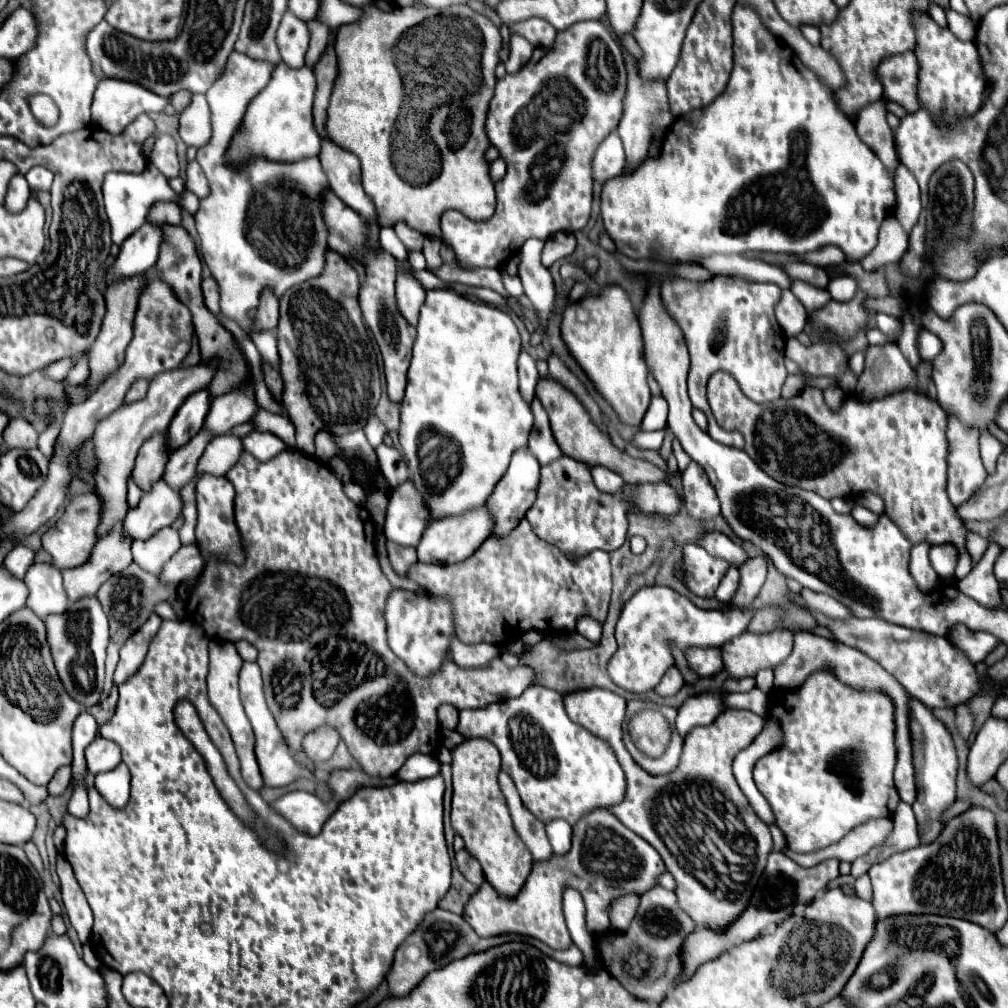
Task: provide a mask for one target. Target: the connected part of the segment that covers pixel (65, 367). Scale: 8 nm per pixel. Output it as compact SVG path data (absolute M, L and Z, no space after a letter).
M71 357L54 362L44 370L44 373L46 377L60 381L66 377L66 374L69 372L75 361L76 359Z

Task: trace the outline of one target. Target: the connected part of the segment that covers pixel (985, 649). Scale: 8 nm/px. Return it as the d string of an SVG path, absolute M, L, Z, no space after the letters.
M962 624L952 628L948 639L974 664L982 662L988 656L988 652L992 652L1000 644L1000 640L992 634L984 631L971 632Z

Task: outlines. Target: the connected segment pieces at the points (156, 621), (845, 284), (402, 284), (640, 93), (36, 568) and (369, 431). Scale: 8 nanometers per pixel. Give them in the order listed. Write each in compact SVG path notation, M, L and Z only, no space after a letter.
M152 614L150 620L144 622L126 640L126 644L120 650L120 662L118 662L118 668L114 672L114 684L122 684L128 676L132 676L140 668L140 664L148 652L148 644L152 642L156 632L160 630L160 624L162 624L162 618L158 614Z
M838 276L838 278L832 278L828 282L826 290L830 292L832 300L836 300L836 302L848 302L848 300L854 298L854 294L858 290L858 284L850 276Z
M398 270L396 278L396 306L408 324L418 324L418 312L424 304L426 288L409 272Z
M624 54L626 58L626 66L628 66L628 90L626 90L626 98L624 98L624 114L618 126L620 138L624 142L624 152L628 154L628 172L634 172L638 162L642 162L648 156L648 142L652 132L668 128L674 122L674 116L670 114L668 108L668 98L666 98L666 84L664 82L654 82L654 84L646 84L638 78L636 74L636 60L628 54Z
M34 562L32 568L28 568L24 582L30 590L26 606L34 610L40 618L66 612L68 598L62 586L62 574L54 564Z
M372 414L372 416L368 418L368 424L364 426L364 434L366 434L368 442L372 444L372 448L378 448L378 446L384 442L384 436L388 434L388 430L386 430L384 422L382 422L378 416Z

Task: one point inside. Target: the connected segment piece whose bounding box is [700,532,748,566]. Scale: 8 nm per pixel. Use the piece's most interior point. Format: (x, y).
(717, 544)

